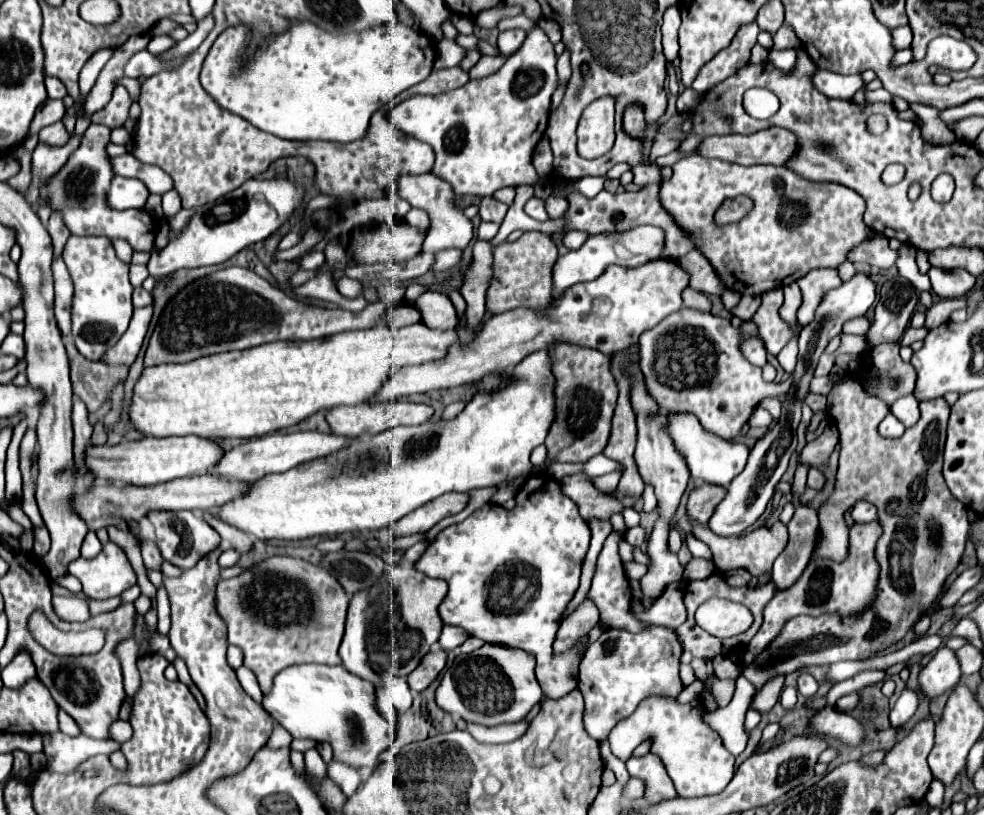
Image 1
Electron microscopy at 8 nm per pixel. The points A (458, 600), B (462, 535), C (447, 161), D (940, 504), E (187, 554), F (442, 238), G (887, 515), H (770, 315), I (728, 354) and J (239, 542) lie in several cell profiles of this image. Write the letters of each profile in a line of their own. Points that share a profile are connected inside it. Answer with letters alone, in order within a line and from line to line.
A B
C
D G
E
F
H
I
J

